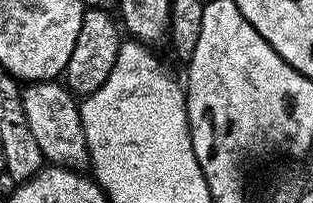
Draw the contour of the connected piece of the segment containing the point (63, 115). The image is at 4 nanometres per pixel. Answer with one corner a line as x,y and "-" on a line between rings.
52,80
49,82
32,82
22,87
23,107
25,108
25,120
29,120
29,128
33,131
33,136
37,140
37,145
41,147
44,159
52,167
64,170
86,171
91,165
87,139
85,138
85,128
81,128
81,112
76,95
67,89
62,81

